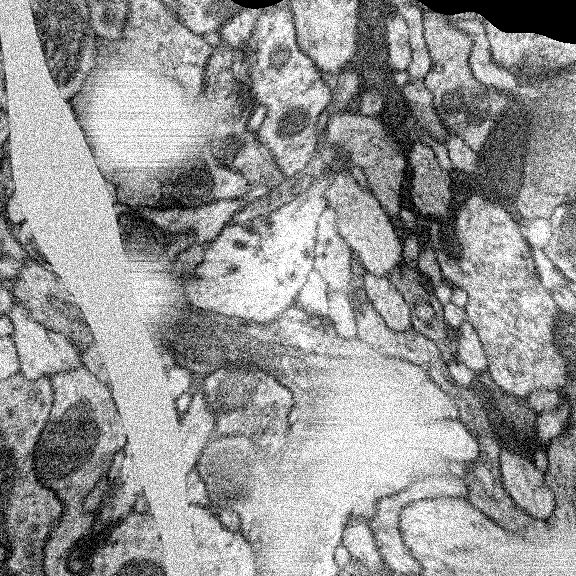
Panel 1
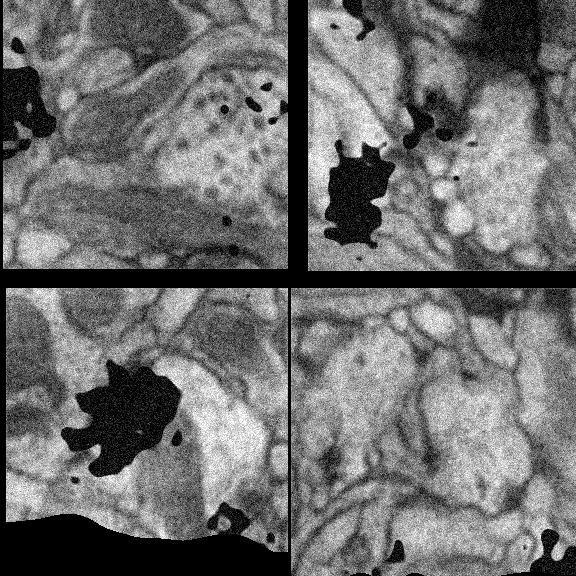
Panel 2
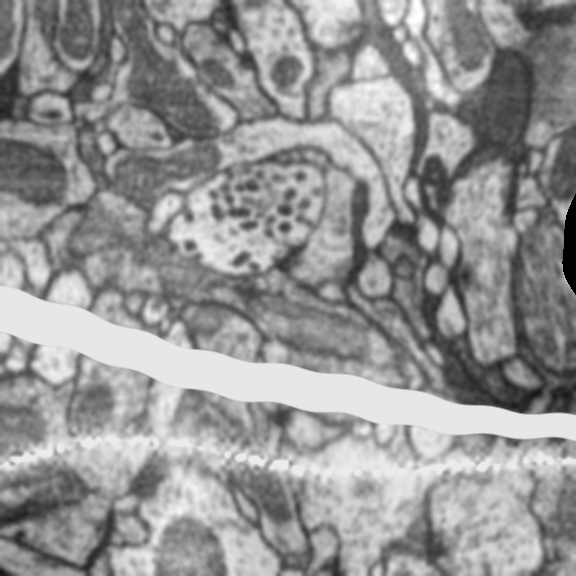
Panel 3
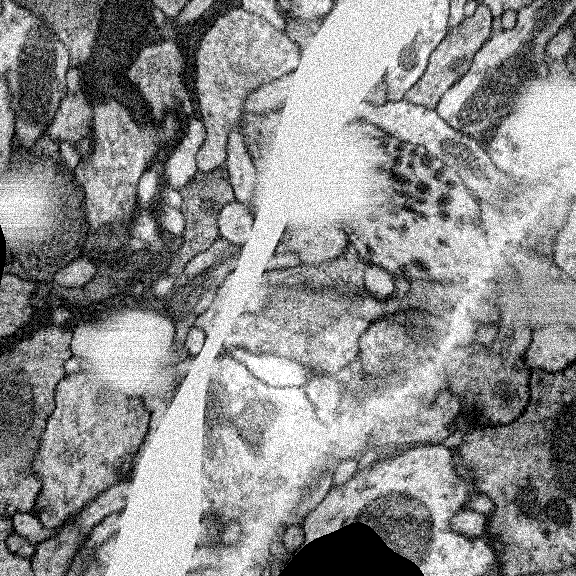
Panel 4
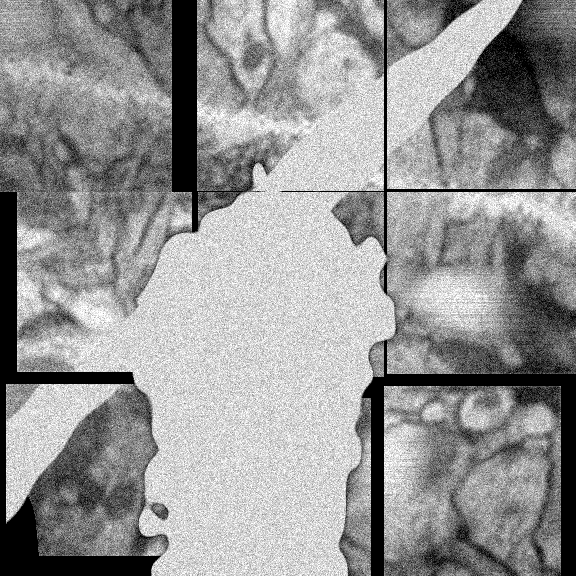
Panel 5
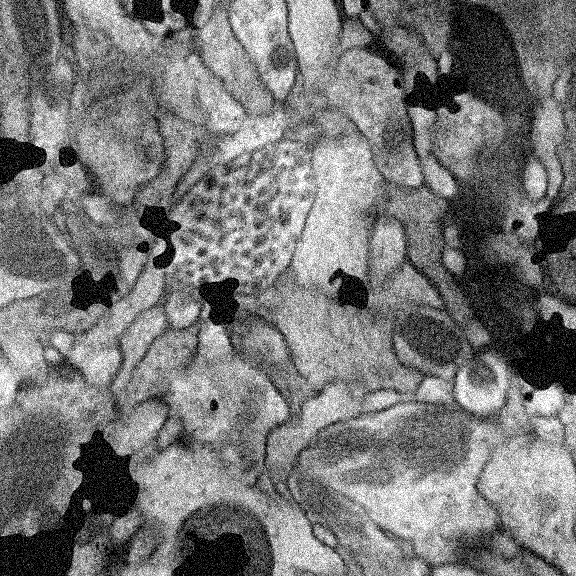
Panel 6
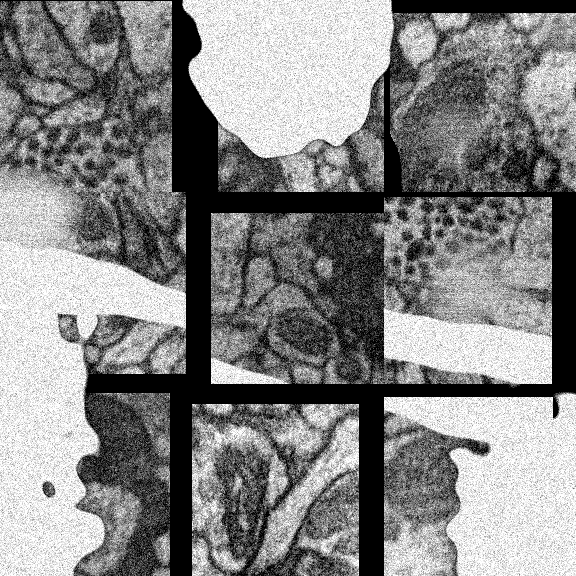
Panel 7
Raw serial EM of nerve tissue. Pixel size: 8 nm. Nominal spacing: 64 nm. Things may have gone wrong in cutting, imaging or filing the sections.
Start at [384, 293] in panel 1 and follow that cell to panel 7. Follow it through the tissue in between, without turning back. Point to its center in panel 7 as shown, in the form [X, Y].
[260, 277]

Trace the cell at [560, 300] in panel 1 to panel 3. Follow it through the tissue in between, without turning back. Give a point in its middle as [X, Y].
[524, 222]

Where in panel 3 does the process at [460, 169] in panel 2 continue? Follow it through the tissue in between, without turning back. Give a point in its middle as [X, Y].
[448, 249]

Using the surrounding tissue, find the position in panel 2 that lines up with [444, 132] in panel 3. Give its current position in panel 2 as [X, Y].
[444, 61]

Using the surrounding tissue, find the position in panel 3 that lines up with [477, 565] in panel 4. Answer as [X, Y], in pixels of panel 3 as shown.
[108, 568]

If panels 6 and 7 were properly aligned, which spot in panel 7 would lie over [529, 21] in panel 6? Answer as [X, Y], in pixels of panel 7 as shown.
[161, 408]

